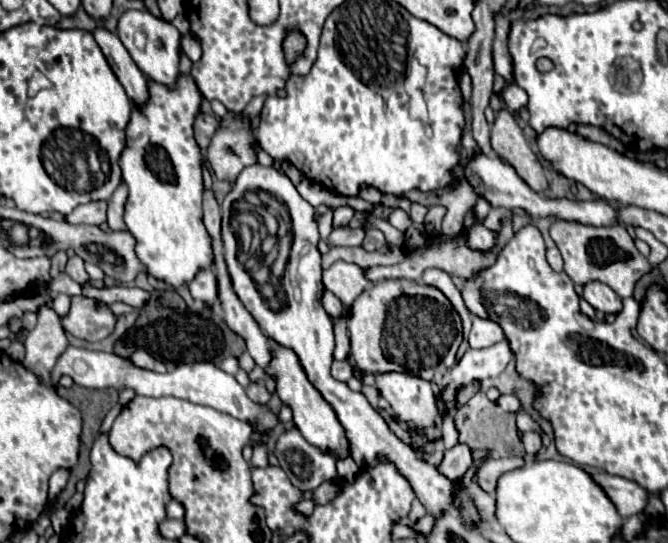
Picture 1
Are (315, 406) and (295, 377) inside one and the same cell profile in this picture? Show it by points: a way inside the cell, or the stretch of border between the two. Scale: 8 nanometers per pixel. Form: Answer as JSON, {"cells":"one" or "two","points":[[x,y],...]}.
{"cells":"one","points":[[310,390]]}

